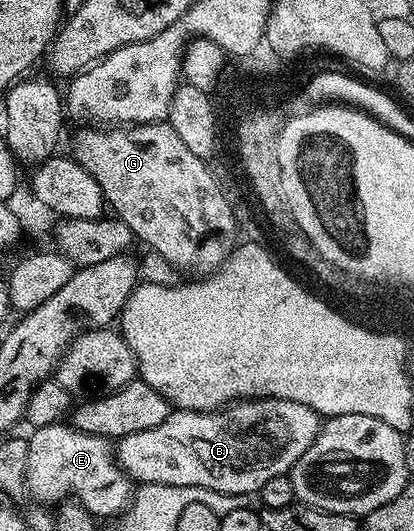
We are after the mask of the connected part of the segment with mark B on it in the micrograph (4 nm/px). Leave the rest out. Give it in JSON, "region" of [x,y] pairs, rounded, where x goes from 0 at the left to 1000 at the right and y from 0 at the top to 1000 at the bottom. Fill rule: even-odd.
{"region":[[[592,748],[546,759],[536,766],[524,766],[517,774],[449,774],[425,770],[406,782],[401,793],[391,793],[391,800],[372,800],[372,808],[326,812],[287,829],[285,870],[300,881],[300,891],[312,902],[345,911],[389,910],[391,913],[411,915],[486,915],[488,921],[524,923],[527,928],[594,930],[606,934],[611,928],[623,928],[633,921],[633,913],[643,913],[643,906],[652,906],[652,898],[696,895],[705,885],[705,878],[720,868],[720,861],[729,861],[729,853],[739,853],[739,846],[761,831],[775,802],[778,783],[766,774],[749,770],[739,763],[729,763],[720,755],[700,755],[698,751]]]}

